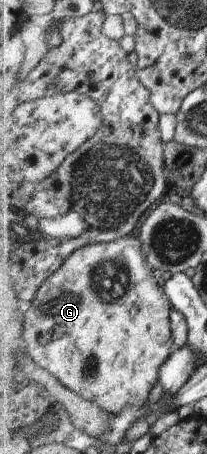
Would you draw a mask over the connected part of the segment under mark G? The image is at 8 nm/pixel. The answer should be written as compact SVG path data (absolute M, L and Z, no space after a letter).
M129 235L113 242L90 244L80 248L66 262L66 265L63 265L63 268L42 286L35 301L23 308L17 339L22 344L27 359L35 366L41 366L48 370L57 379L57 384L64 385L82 397L96 402L103 410L107 410L111 414L121 414L130 404L147 404L155 385L160 383L163 365L171 358L175 347L177 347L172 325L174 309L173 302L166 293L165 287L161 287L161 283L158 281L158 272L151 266L146 251L143 250L143 241L140 237Z

